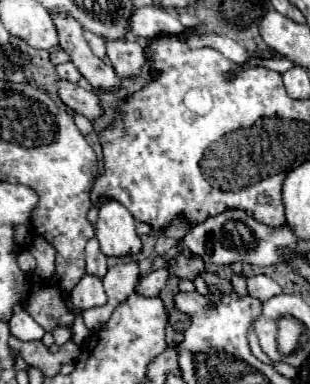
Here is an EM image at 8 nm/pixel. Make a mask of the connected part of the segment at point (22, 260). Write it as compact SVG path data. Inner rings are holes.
M21 251L17 257L17 263L23 273L31 273L35 269L35 257L29 251Z

